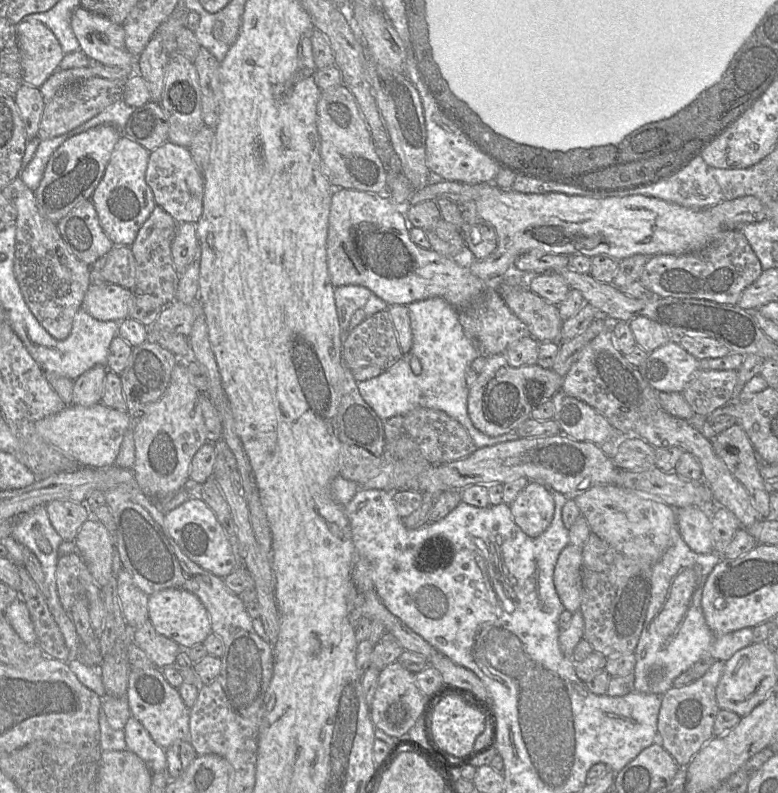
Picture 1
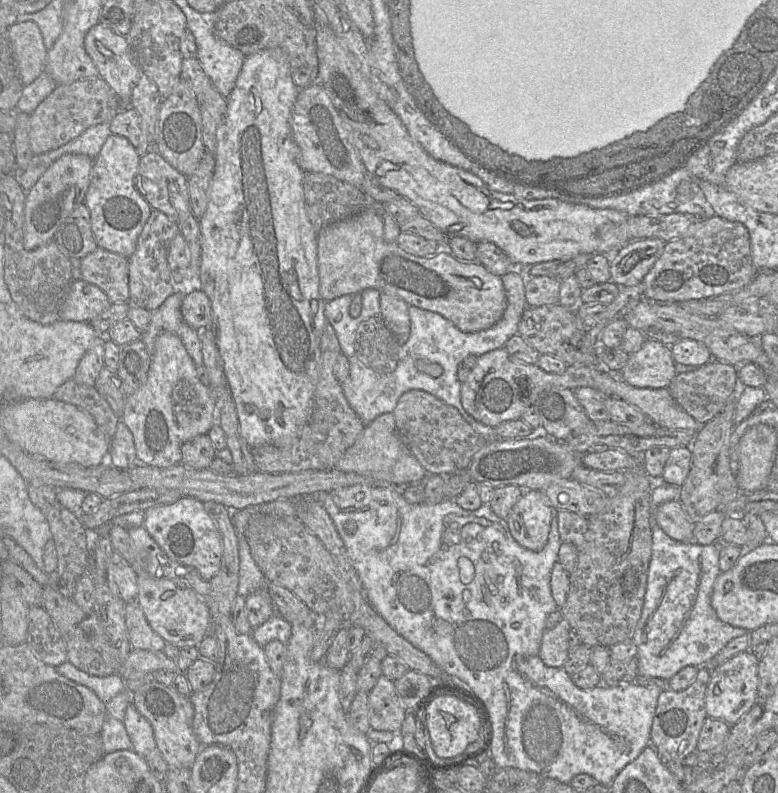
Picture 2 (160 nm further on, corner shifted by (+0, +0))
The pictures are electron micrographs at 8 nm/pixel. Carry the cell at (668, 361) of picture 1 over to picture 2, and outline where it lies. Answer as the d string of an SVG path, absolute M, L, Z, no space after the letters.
M646 339L641 348L630 354L618 378L636 388L667 388L677 374L670 347Z

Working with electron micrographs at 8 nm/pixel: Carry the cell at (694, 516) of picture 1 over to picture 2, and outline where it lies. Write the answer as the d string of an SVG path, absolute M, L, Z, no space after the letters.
M678 500L659 505L654 509L653 516L655 522L670 538L683 543L693 542L695 523L687 519L686 512Z

